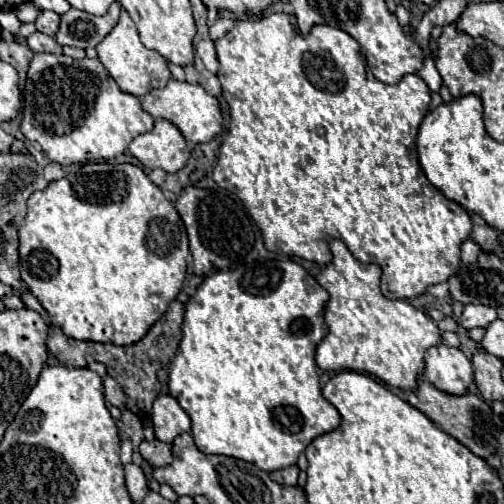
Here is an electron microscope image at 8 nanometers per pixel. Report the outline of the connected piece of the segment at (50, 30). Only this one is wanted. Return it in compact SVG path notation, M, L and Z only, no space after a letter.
M41 12L39 18L35 20L35 26L39 32L47 34L47 36L55 36L57 28L59 28L59 14L55 12Z

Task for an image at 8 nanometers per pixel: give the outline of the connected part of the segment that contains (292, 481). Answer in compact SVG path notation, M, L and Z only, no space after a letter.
M289 466L289 468L283 468L283 470L275 472L273 478L277 478L281 484L295 486L297 484L297 474L299 474L299 468L297 466Z

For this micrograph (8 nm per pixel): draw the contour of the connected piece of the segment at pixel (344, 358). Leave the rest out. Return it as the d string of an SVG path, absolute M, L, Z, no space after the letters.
M341 240L329 242L333 260L315 276L329 292L325 310L327 334L317 344L315 360L321 370L355 370L377 376L389 386L415 388L417 376L423 372L423 354L441 342L435 322L405 300L385 298L379 290L381 268L377 264L359 262Z

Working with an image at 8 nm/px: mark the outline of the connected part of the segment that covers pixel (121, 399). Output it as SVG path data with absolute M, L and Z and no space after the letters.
M105 376L103 378L103 388L105 388L105 398L117 406L119 410L125 410L125 394L121 390L121 386L111 378L111 376Z

